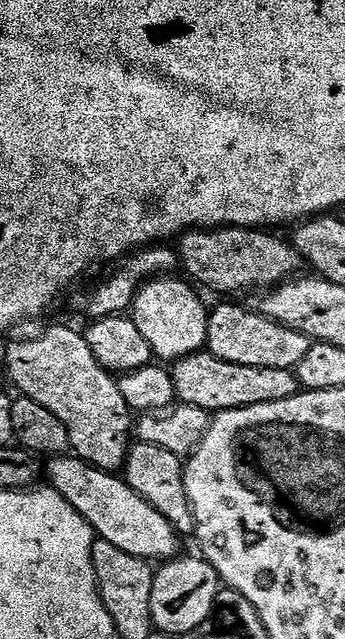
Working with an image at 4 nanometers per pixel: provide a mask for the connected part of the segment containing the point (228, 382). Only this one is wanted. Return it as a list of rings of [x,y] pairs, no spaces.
[[[207,351],[183,357],[171,366],[170,374],[177,398],[185,405],[202,407],[209,415],[225,413],[228,409],[274,403],[301,392],[300,382],[293,370],[242,367],[238,363],[226,363]]]

